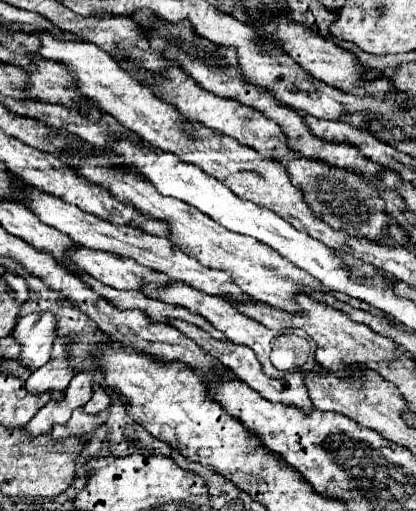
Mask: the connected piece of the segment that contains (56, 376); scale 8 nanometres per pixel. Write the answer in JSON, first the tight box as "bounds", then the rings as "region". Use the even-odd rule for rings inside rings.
{"bounds":[25,341,73,395],"region":[[[55,341],[53,347],[57,347],[57,355],[53,355],[43,367],[35,369],[29,379],[25,381],[27,383],[27,391],[31,391],[33,395],[37,393],[47,393],[47,391],[57,391],[57,393],[63,393],[73,377],[69,365],[67,365],[67,357],[69,357],[69,351],[63,349],[65,341]]]}

